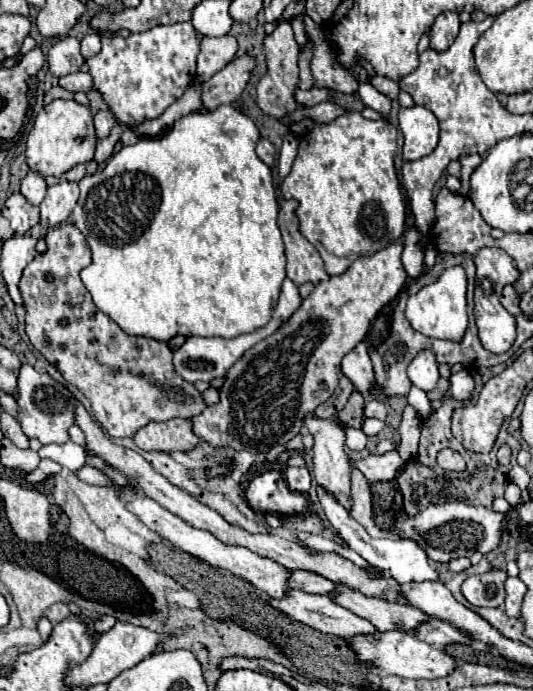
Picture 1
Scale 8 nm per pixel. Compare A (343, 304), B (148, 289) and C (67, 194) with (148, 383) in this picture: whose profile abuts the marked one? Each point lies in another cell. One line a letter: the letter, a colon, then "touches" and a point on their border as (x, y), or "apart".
A: touches (198, 413)
B: touches (91, 296)
C: touches (59, 224)

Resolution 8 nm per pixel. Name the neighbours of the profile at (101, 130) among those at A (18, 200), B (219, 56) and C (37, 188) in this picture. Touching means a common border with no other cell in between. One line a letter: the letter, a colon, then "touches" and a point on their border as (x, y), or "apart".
A: apart
B: touches (196, 59)
C: apart

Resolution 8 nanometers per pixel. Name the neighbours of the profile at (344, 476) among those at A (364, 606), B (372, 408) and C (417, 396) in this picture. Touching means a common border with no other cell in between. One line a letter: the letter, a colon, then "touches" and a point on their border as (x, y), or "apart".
A: apart
B: apart
C: apart

